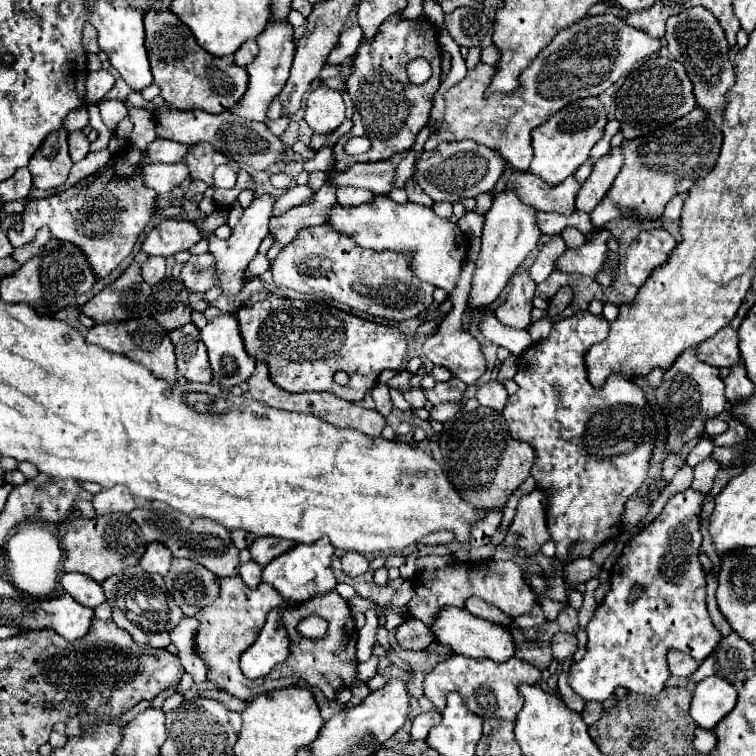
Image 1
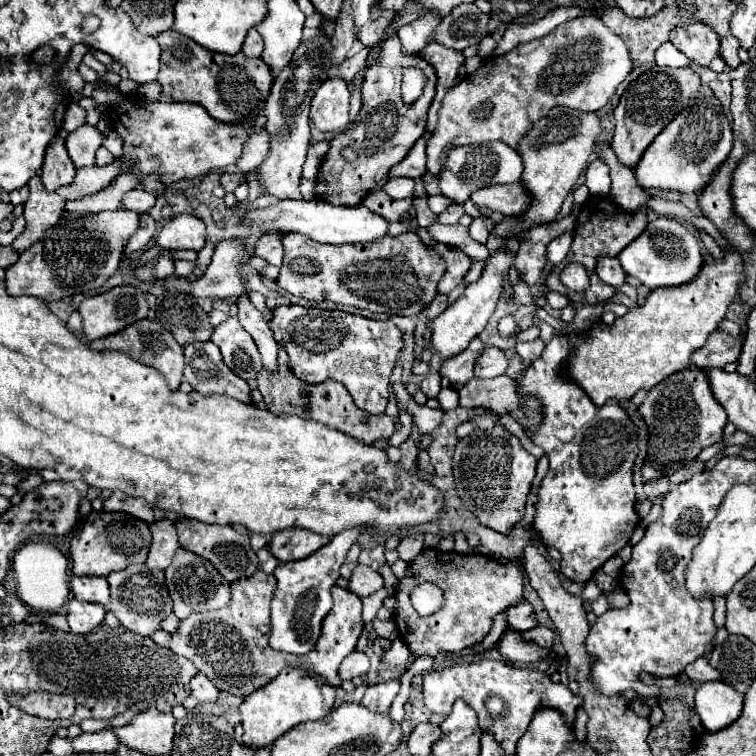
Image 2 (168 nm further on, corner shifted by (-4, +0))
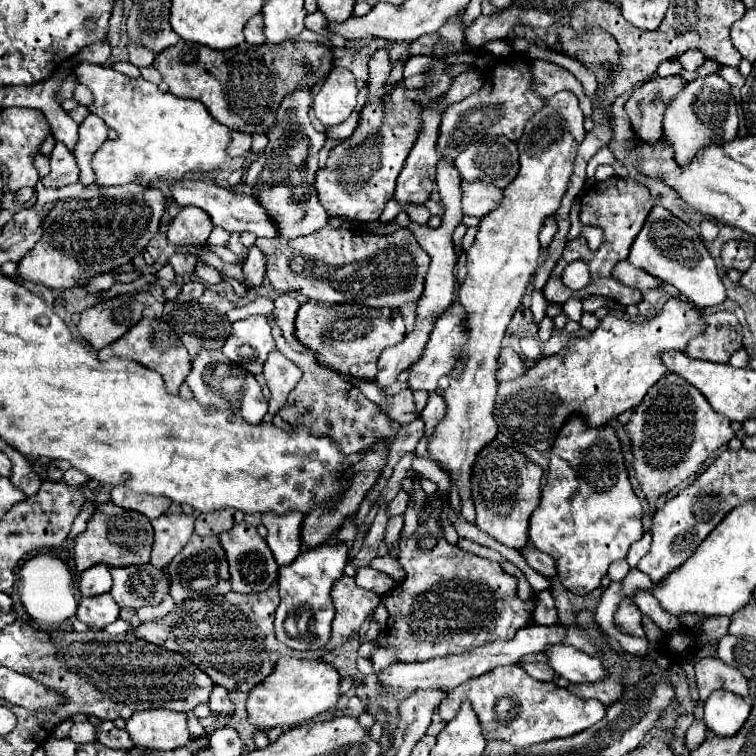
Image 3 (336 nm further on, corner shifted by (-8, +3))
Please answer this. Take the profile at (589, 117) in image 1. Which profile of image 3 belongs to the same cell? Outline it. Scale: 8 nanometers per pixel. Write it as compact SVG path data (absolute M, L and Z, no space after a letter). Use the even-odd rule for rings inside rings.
M557 92L545 106L527 122L519 146L519 174L503 190L505 198L499 208L483 216L479 224L479 234L473 246L465 252L467 256L467 280L461 284L459 302L463 302L467 312L469 342L459 352L457 364L451 370L451 384L443 394L447 404L447 414L443 422L435 428L429 440L429 454L451 470L461 496L461 516L475 524L475 506L471 502L471 466L477 452L487 446L497 434L495 422L495 394L497 394L497 356L501 350L501 338L521 298L527 284L537 270L539 258L539 230L545 218L555 216L561 206L561 198L567 190L569 178L573 174L573 162L577 154L577 144L585 138L583 112L573 92Z

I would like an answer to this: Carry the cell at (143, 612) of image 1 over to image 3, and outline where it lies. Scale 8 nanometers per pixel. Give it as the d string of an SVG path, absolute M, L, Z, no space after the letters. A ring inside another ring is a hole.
M149 564L129 566L123 570L111 570L113 588L111 596L119 608L157 606L169 592L169 578L163 570Z

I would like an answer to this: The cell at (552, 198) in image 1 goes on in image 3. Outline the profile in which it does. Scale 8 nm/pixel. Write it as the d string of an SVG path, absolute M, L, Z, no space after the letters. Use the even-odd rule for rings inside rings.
M463 182L463 212L469 216L483 216L495 210L503 200L503 190L491 184Z

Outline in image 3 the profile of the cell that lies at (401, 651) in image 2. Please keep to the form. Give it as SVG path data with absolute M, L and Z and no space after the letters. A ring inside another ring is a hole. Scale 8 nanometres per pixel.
M383 648L383 652L373 652L371 660L373 660L375 672L379 672L381 668L387 668L387 666L391 666L395 662L395 652L389 650L389 648Z

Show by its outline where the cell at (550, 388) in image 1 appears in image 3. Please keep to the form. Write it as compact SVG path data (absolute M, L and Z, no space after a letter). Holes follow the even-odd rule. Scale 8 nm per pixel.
M581 414L569 416L553 442L549 458L549 474L541 490L541 502L531 514L529 538L541 552L551 554L557 560L557 574L567 590L575 594L587 594L601 586L601 578L607 574L611 562L625 558L629 546L643 536L643 506L633 492L621 440L611 424L589 426Z

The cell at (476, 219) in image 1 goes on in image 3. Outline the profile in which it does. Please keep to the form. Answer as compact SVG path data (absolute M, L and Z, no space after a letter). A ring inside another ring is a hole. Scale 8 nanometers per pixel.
M547 218L545 224L543 224L543 228L541 228L541 232L539 232L539 240L541 240L541 248L543 248L543 250L549 248L549 244L553 242L555 232L557 232L557 222L555 222L555 218Z

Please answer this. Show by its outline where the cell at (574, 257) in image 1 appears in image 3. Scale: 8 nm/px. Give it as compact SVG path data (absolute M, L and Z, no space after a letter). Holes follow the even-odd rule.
M627 260L617 262L617 266L613 268L613 278L617 278L619 282L623 282L625 286L631 286L631 288L637 288L637 290L657 288L661 284L657 278L653 278L645 270L639 270L639 268L631 266Z

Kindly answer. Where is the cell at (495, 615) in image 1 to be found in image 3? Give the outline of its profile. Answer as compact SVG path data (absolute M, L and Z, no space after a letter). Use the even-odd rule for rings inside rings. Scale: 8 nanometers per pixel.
M549 590L539 592L539 596L535 598L535 608L533 608L533 622L535 624L555 624L555 604L553 598L549 594Z

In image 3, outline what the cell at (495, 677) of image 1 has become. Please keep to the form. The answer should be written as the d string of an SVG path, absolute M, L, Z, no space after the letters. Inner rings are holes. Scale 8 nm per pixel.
M517 664L497 666L495 670L469 678L455 690L449 690L439 704L441 718L445 722L453 720L461 702L471 702L487 740L503 740L513 746L533 746L555 738L567 738L587 730L605 716L605 706L599 700L581 700L555 682L539 682Z

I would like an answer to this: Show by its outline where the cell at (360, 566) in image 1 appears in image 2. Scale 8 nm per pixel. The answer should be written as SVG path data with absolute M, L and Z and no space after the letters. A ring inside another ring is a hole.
M357 565L351 579L349 579L349 589L357 595L357 597L367 597L375 591L379 591L383 587L383 577L381 573L373 571L367 565Z

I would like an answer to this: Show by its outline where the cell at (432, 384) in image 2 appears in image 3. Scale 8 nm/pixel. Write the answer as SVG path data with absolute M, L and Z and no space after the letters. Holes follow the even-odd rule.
M453 302L449 306L447 312L443 312L435 326L433 326L433 332L429 336L429 342L425 346L425 352L421 356L419 362L415 362L411 366L411 378L409 378L409 386L413 390L427 390L427 392L435 392L439 388L439 378L441 376L447 376L453 368L455 368L455 362L457 362L457 352L465 346L467 342L467 328L465 328L465 310L463 310L463 304L461 302Z

